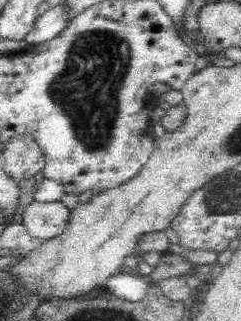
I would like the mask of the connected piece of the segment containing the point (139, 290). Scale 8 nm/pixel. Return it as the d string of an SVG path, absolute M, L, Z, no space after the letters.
M123 270L112 275L104 287L108 292L125 301L138 302L145 297L150 282L130 270Z

